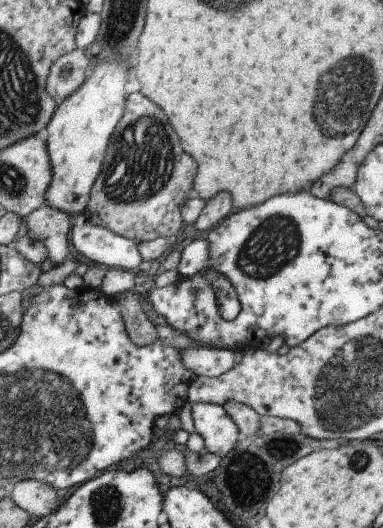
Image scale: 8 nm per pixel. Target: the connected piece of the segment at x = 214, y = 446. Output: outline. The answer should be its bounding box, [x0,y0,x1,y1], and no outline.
[191,402,242,459]

